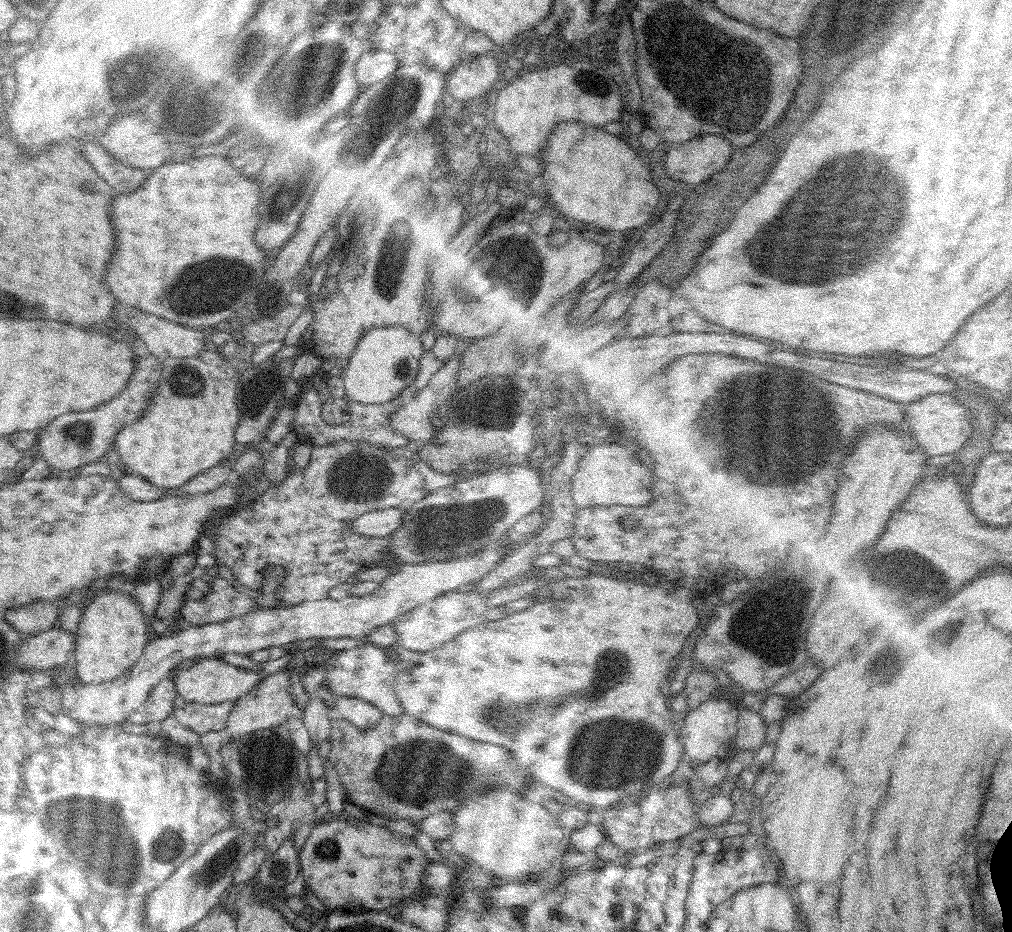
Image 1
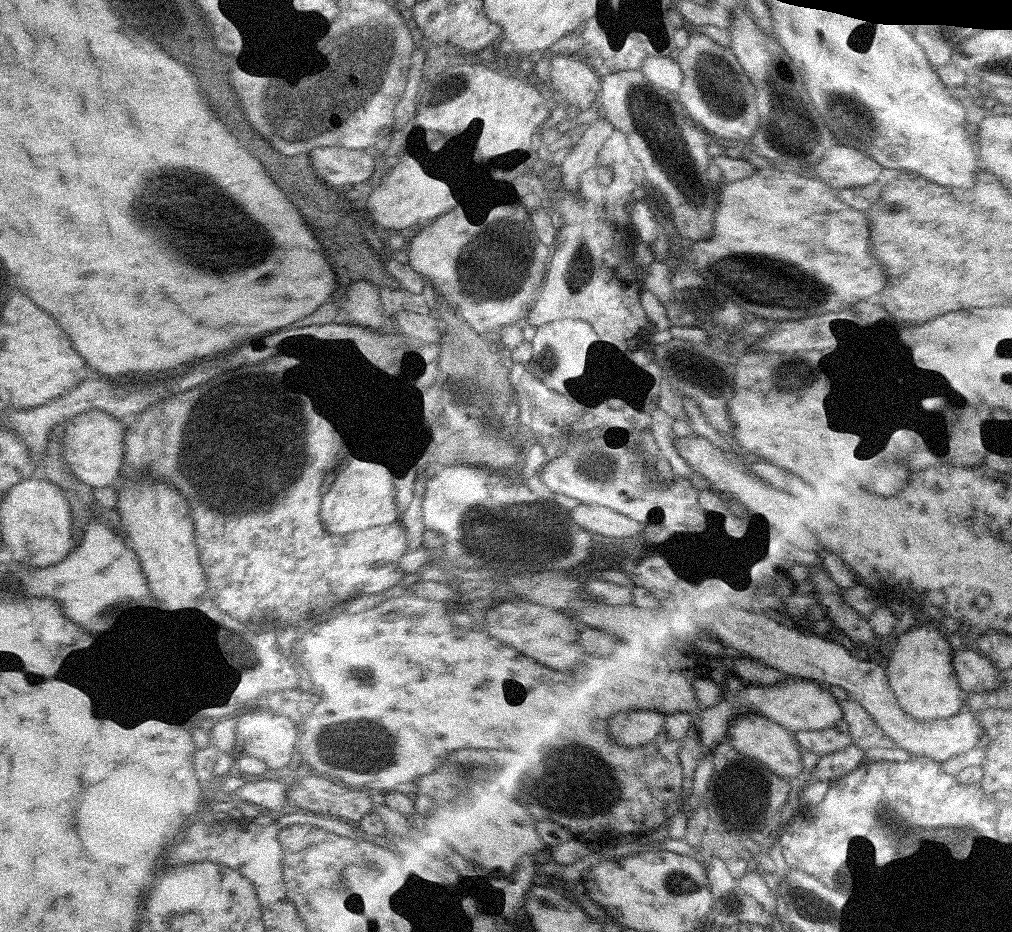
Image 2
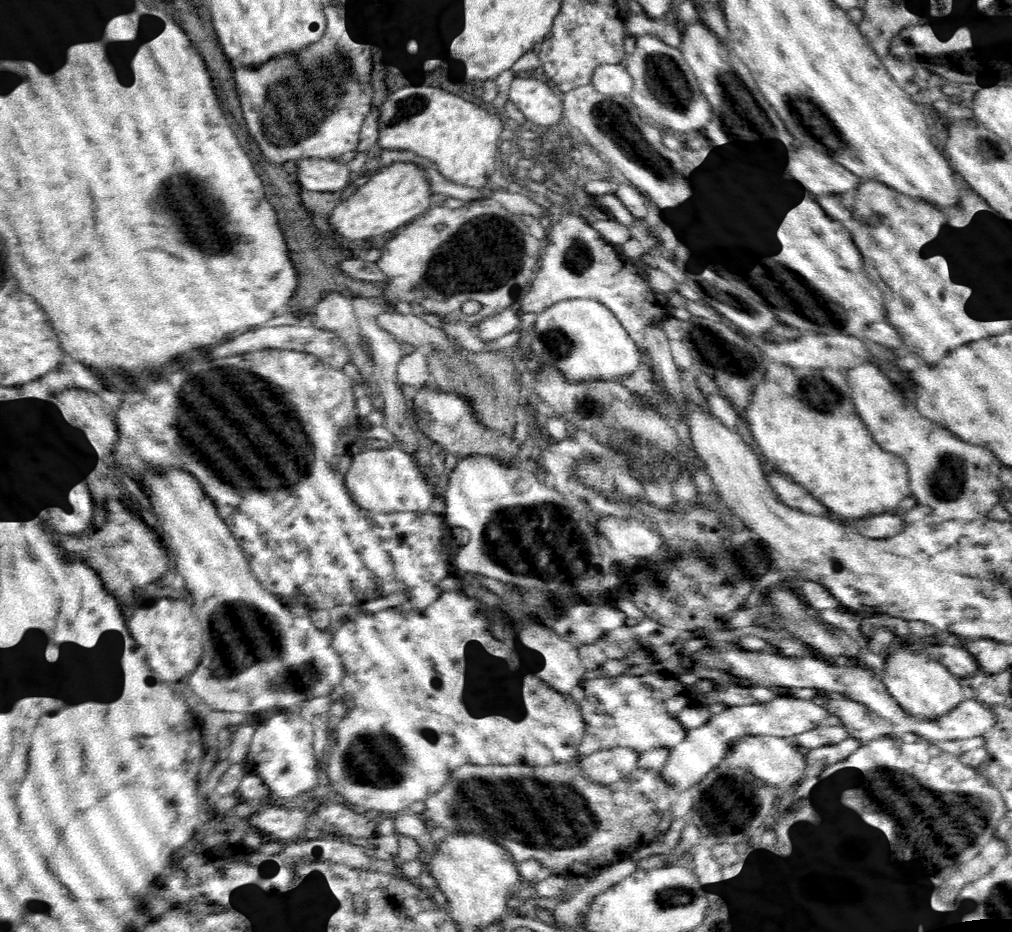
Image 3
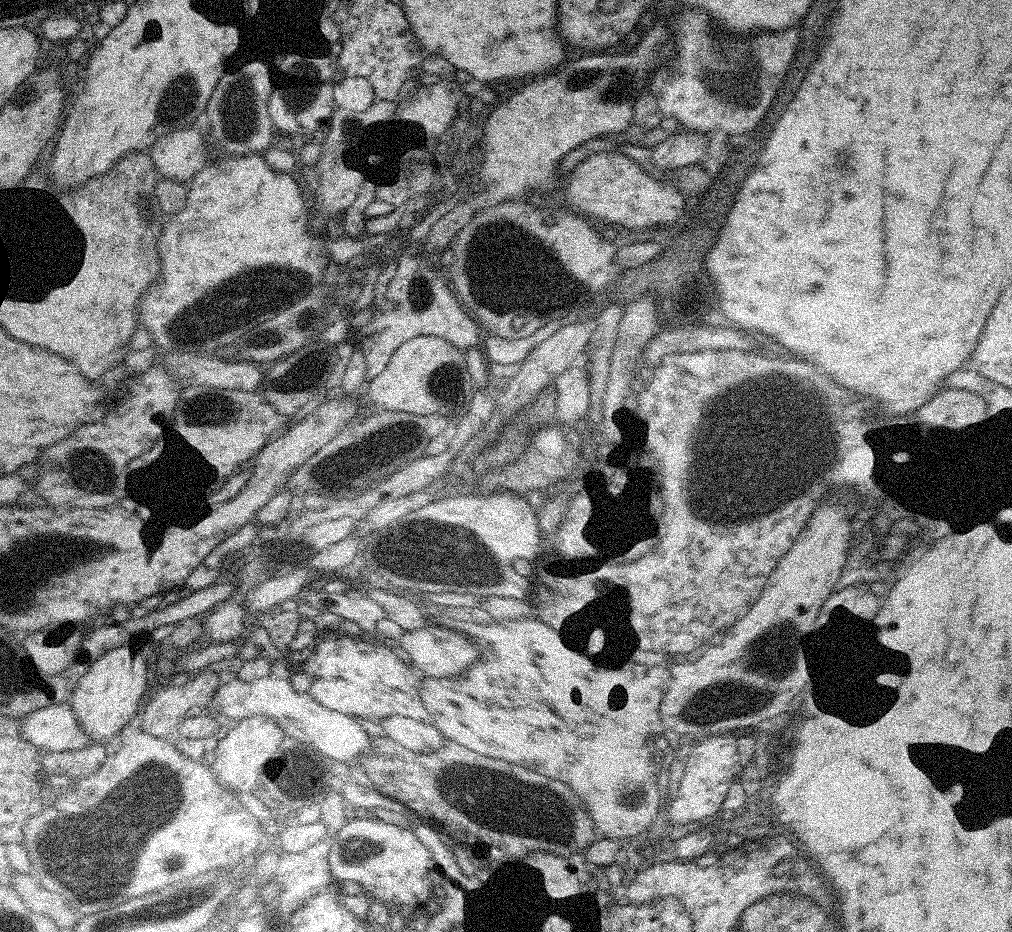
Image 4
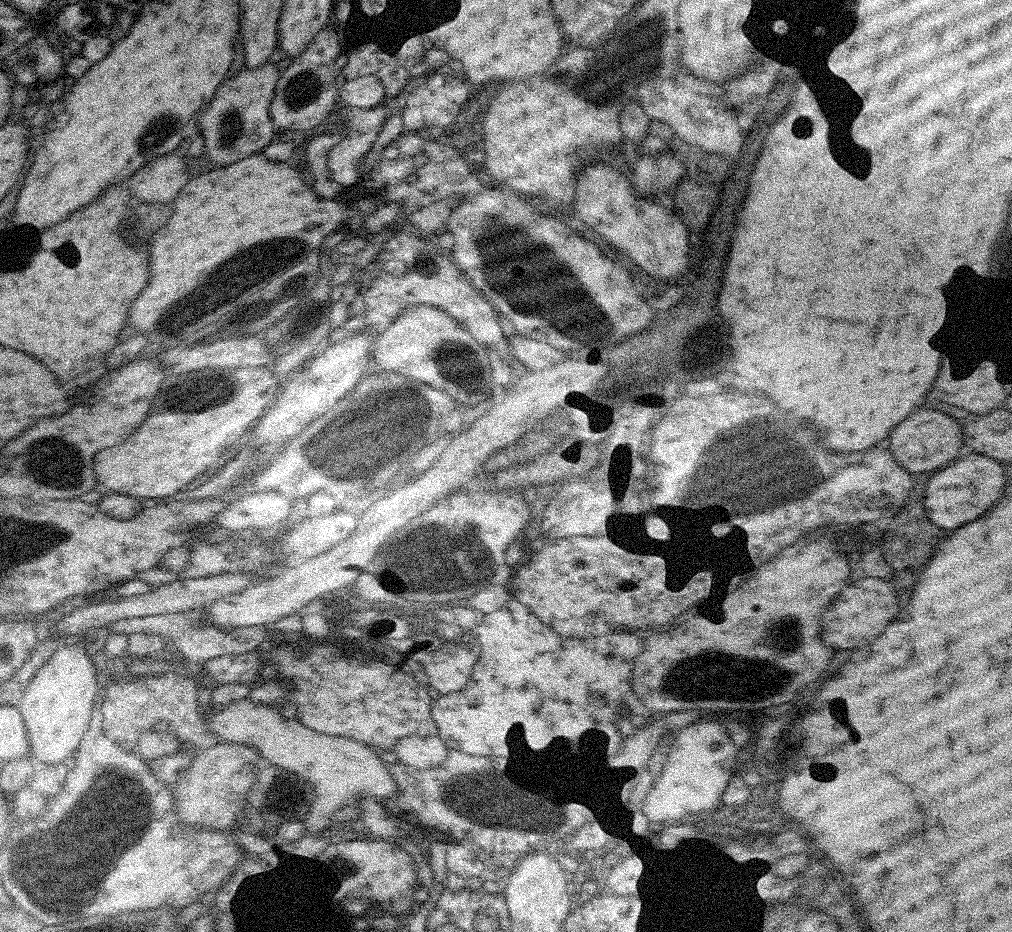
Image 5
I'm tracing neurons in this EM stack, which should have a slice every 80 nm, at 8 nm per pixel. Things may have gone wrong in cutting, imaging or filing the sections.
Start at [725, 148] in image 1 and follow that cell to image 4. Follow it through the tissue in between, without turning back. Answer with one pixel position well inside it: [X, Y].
[677, 151]

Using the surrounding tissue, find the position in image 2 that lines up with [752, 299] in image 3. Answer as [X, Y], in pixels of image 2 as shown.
[730, 301]

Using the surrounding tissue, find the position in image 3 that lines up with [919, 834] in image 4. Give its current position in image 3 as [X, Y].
[33, 890]

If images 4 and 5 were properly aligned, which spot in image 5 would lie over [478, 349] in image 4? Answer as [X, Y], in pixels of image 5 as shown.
[494, 335]

